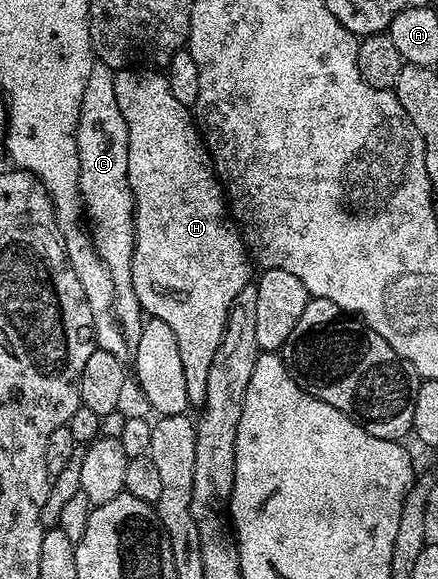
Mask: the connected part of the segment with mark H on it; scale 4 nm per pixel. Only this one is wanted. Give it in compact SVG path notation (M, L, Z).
M134 66L122 68L113 77L115 82L115 102L119 102L119 114L123 114L123 122L127 126L127 174L129 185L133 195L133 261L131 262L131 282L135 290L135 298L139 298L139 306L146 317L153 317L171 326L175 334L176 345L179 348L179 355L182 359L184 381L187 384L187 398L189 407L193 410L200 410L205 407L207 398L207 377L211 374L211 362L215 358L215 350L219 350L219 342L225 333L225 323L231 310L231 302L235 302L235 294L243 290L243 286L251 283L249 268L251 269L251 257L245 241L242 240L240 231L231 219L227 211L227 200L223 195L223 185L217 179L217 169L213 167L213 158L205 141L201 139L201 133L195 123L195 116L190 109L183 106L183 102L175 99L171 94L168 75L159 73L149 66Z

